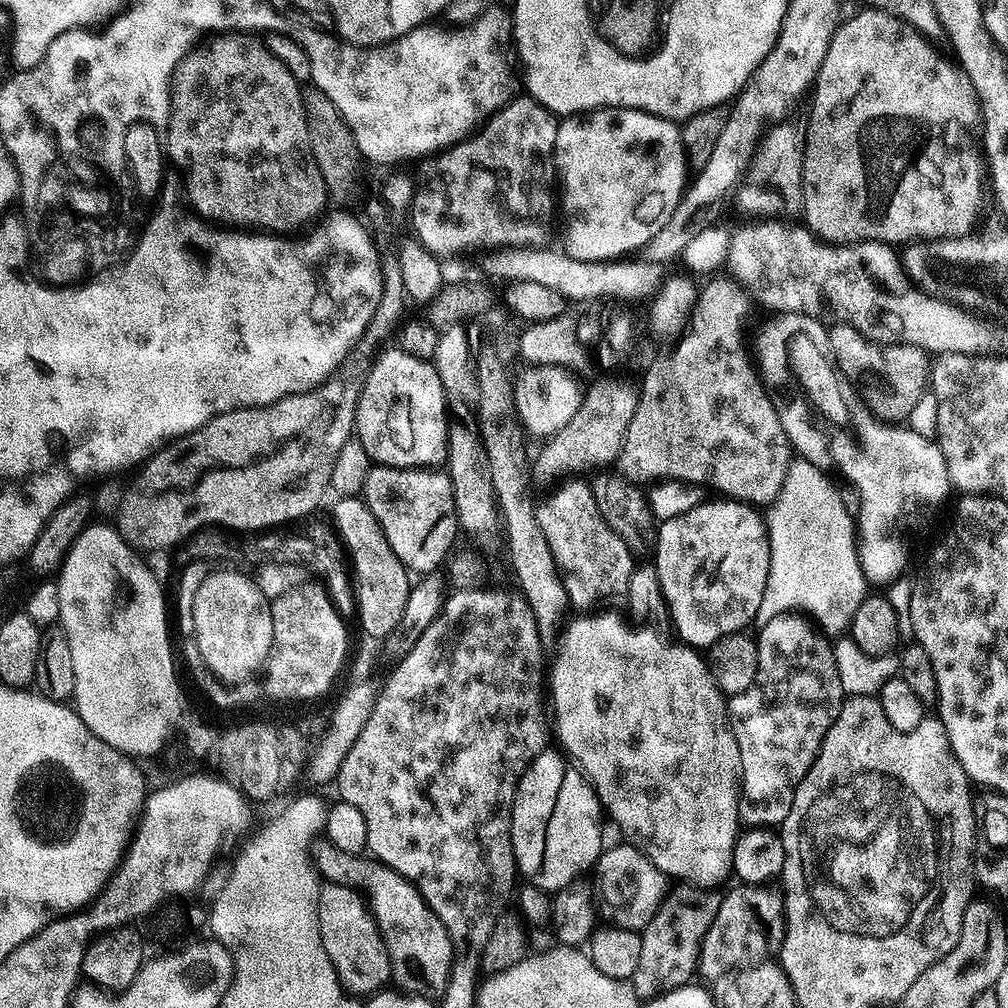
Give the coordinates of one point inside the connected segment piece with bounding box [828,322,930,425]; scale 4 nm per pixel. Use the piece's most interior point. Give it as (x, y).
(892, 378)

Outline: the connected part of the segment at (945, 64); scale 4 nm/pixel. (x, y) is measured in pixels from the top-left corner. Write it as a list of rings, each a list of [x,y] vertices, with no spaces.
[[[865,7],[864,12],[856,12],[852,17],[845,19],[841,23],[840,27],[837,28],[836,33],[832,35],[832,41],[828,47],[828,53],[826,58],[822,62],[820,67],[820,73],[817,74],[814,81],[814,91],[816,93],[812,96],[812,113],[808,116],[808,132],[803,133],[804,138],[804,182],[802,185],[802,197],[804,196],[804,220],[803,223],[806,225],[809,232],[813,236],[830,244],[861,244],[864,240],[878,240],[886,244],[893,246],[904,246],[909,242],[927,242],[943,240],[945,238],[964,238],[969,235],[968,232],[976,224],[976,215],[980,212],[980,166],[982,170],[982,152],[976,144],[972,141],[972,136],[968,131],[972,127],[978,124],[981,119],[980,105],[977,103],[977,98],[972,90],[971,83],[965,74],[951,59],[947,60],[946,57],[940,56],[940,52],[935,48],[933,41],[922,35],[917,28],[911,28],[905,20],[899,20],[898,17],[892,16],[889,12],[881,12],[878,8]]]

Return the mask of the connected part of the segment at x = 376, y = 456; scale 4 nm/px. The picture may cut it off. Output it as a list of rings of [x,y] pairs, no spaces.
[[[399,346],[380,352],[356,403],[354,429],[355,439],[362,442],[373,465],[386,468],[435,469],[447,461],[450,416],[444,413],[444,392],[446,385],[438,378],[435,364],[414,358],[414,354],[406,354]]]

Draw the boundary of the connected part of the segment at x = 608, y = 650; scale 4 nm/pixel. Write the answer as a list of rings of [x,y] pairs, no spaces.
[[[580,614],[576,621],[572,625],[569,623],[567,625],[566,631],[563,633],[562,641],[564,640],[561,648],[560,654],[557,656],[556,661],[551,661],[550,664],[550,708],[554,713],[554,736],[560,739],[559,747],[563,749],[565,753],[574,761],[577,768],[588,777],[588,783],[592,785],[596,790],[596,796],[600,800],[601,809],[606,810],[612,815],[612,820],[614,823],[620,827],[620,832],[625,841],[632,842],[638,845],[638,847],[648,856],[650,862],[658,868],[658,870],[665,873],[668,878],[674,878],[677,876],[677,881],[687,882],[689,884],[696,885],[697,888],[706,888],[709,890],[715,889],[716,884],[723,882],[727,876],[730,876],[732,872],[732,855],[734,854],[734,846],[736,845],[736,837],[742,828],[742,821],[740,818],[740,801],[742,799],[742,785],[740,783],[740,755],[738,754],[738,742],[734,738],[731,727],[726,723],[726,697],[723,692],[717,688],[712,673],[708,671],[708,661],[697,649],[683,643],[675,642],[676,644],[671,644],[668,640],[663,640],[662,637],[656,633],[648,626],[633,626],[631,623],[623,624],[616,616],[592,616],[596,614]]]

